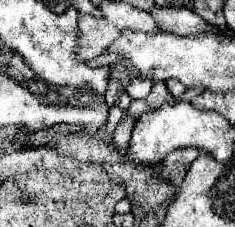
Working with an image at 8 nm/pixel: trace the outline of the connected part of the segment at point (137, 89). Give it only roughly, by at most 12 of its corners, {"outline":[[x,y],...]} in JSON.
{"outline":[[137,77],[126,85],[132,99],[144,99],[152,88],[152,79]]}

